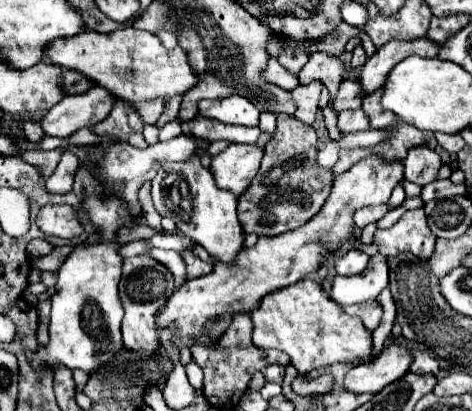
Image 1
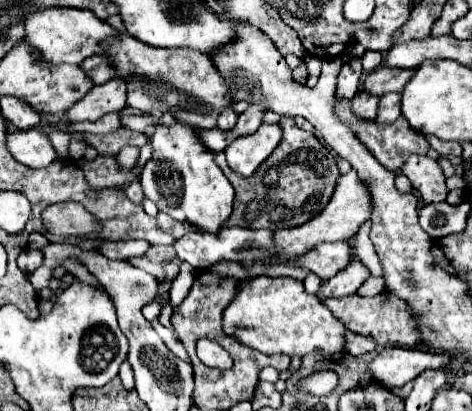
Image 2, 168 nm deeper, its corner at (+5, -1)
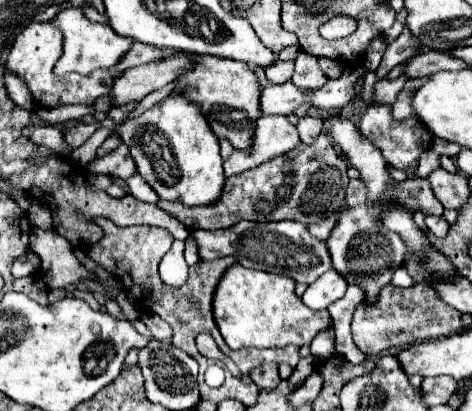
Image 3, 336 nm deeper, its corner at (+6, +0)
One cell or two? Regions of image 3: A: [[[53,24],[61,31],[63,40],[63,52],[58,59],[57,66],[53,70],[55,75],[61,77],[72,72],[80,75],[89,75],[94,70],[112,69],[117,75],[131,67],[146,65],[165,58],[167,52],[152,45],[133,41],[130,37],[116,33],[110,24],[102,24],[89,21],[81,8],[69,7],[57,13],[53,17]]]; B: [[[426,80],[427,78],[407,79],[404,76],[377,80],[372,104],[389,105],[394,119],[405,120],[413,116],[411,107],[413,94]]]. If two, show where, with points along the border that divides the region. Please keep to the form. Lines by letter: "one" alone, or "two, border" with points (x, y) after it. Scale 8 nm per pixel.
A: two, border (133, 41), (123, 55), (112, 68)
B: two, border (407, 79), (396, 93), (391, 106)

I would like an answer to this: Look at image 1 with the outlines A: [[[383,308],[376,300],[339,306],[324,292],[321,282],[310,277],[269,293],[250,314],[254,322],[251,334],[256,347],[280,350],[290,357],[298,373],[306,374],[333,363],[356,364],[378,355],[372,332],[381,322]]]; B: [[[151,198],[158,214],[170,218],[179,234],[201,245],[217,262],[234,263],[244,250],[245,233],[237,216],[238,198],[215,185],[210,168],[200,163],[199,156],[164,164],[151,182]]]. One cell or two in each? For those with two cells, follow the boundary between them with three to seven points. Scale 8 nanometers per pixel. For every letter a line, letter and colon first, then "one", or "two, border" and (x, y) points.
A: two, border (340, 307), (346, 312), (355, 315), (371, 332)
B: one

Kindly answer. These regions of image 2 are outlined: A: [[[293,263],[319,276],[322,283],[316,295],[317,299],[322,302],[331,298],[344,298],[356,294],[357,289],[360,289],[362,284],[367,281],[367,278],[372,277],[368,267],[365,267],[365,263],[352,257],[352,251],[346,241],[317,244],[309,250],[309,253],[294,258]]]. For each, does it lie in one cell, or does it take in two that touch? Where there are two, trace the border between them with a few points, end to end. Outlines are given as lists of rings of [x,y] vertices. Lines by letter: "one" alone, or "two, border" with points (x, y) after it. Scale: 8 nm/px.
A: two, border (353, 260), (339, 272), (322, 281)

